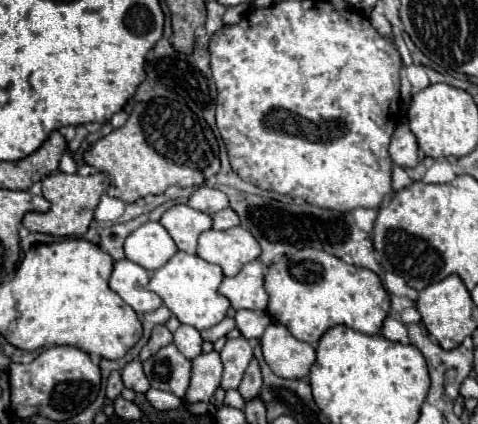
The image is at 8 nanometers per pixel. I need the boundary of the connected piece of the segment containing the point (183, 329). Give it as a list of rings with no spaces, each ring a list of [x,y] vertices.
[[[180,325],[174,333],[174,345],[186,359],[194,359],[202,353],[202,337],[200,331],[190,325]]]

